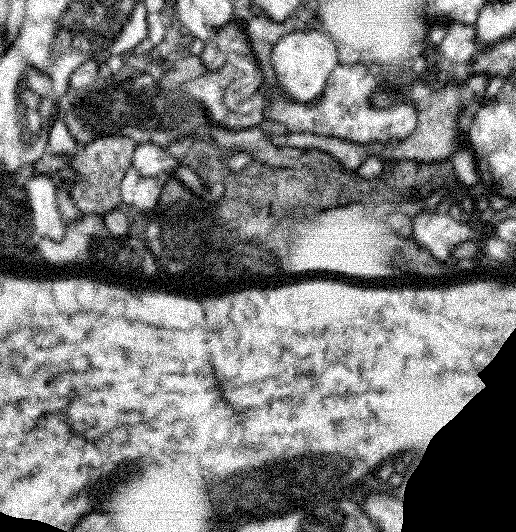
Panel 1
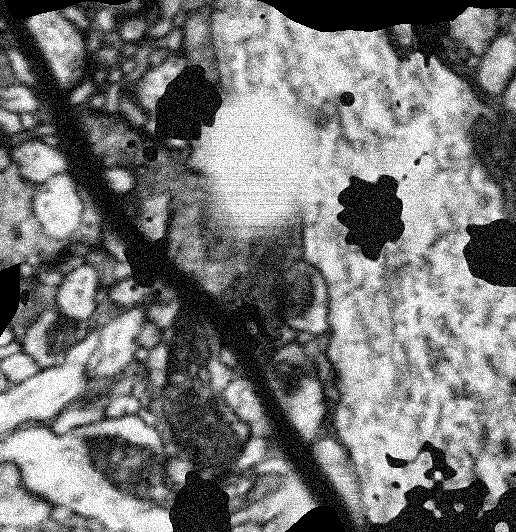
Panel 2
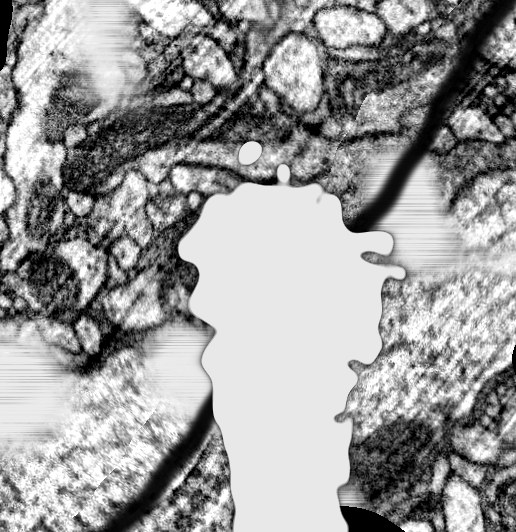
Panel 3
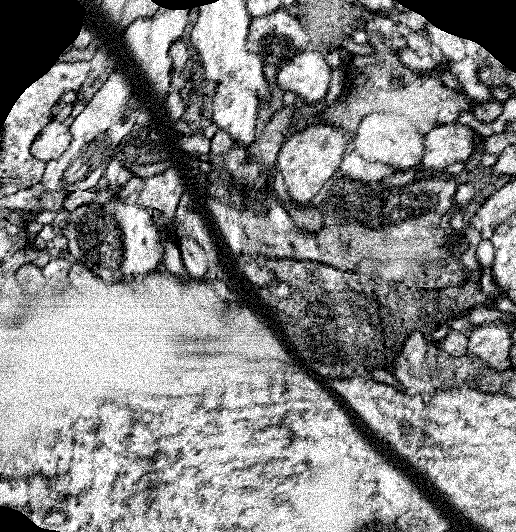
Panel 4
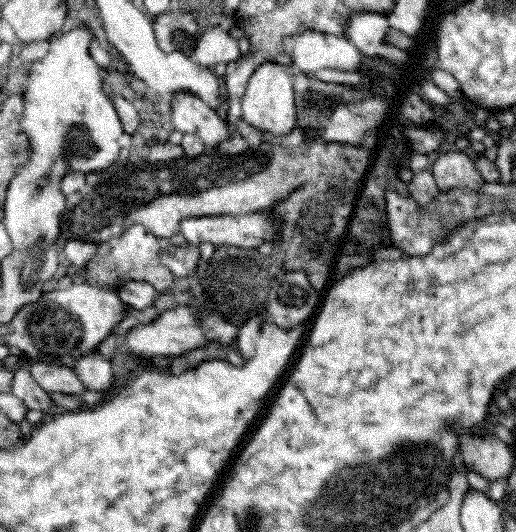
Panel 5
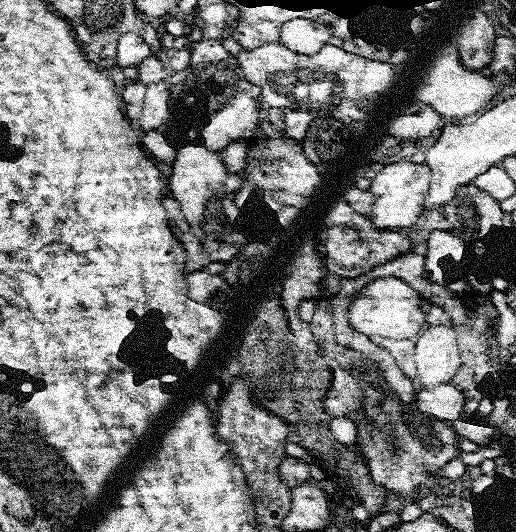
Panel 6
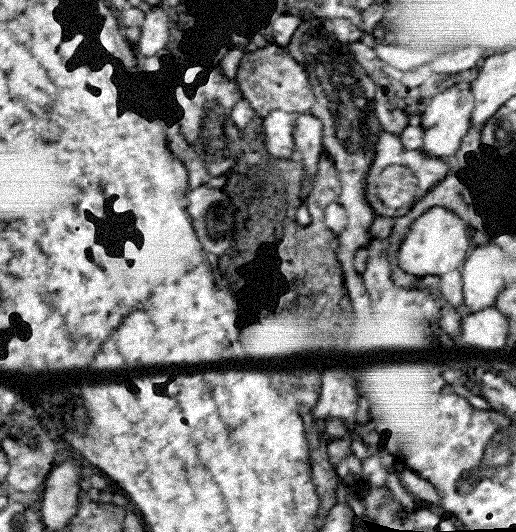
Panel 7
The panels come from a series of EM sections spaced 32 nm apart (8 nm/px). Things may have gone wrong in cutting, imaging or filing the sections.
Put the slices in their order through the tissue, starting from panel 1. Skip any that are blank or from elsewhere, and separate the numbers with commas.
1, 7, 6, 2, 4, 3, 5

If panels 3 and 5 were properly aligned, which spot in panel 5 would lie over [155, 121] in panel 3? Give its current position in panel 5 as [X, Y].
[155, 176]

